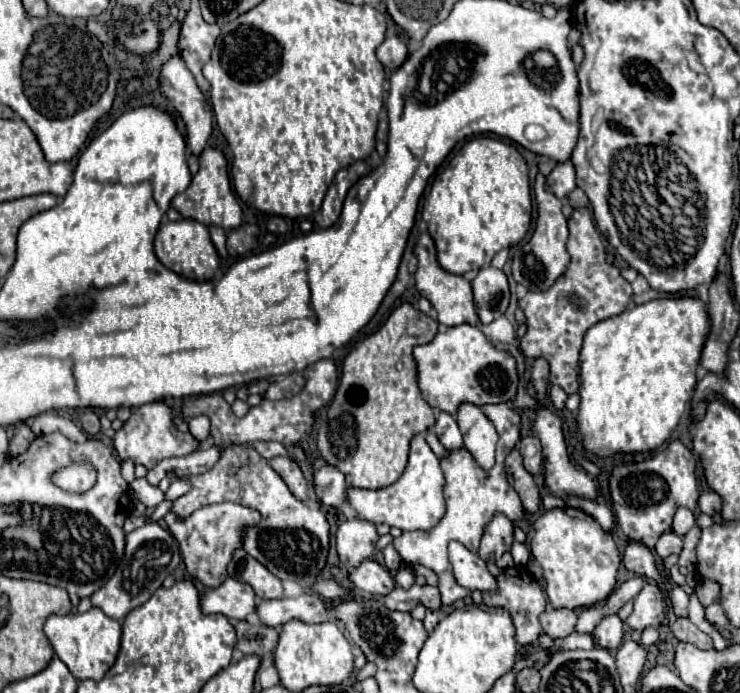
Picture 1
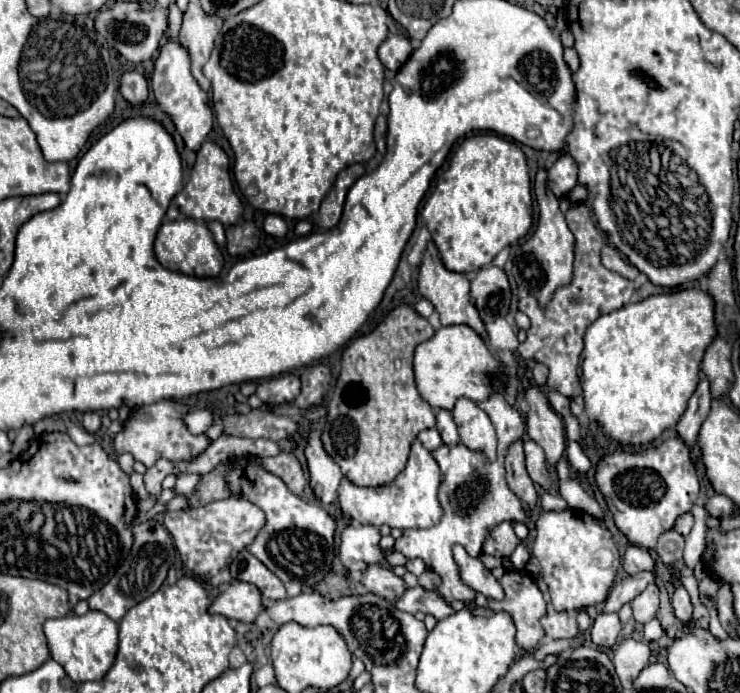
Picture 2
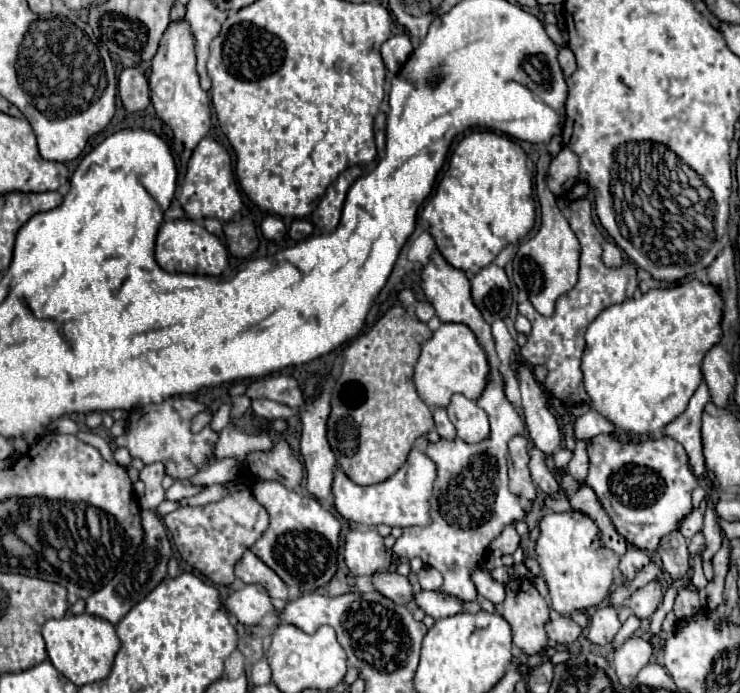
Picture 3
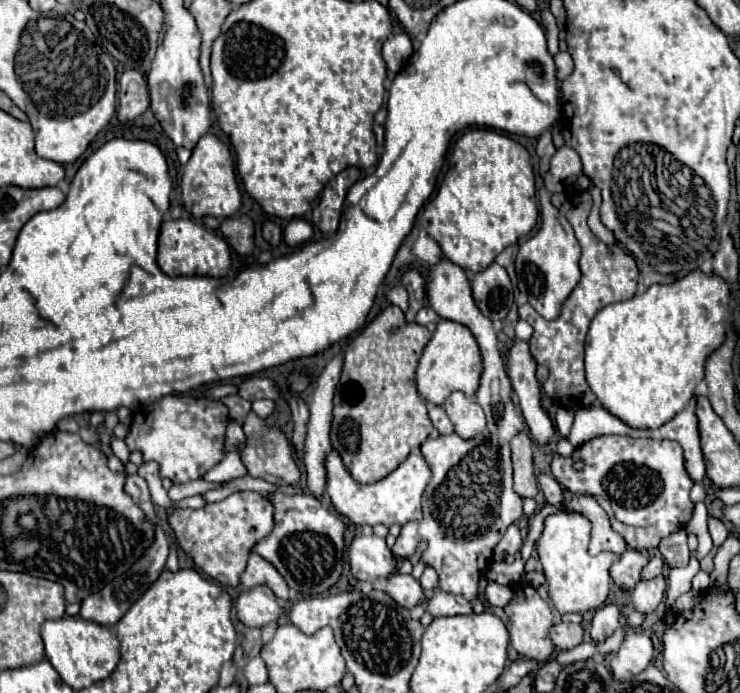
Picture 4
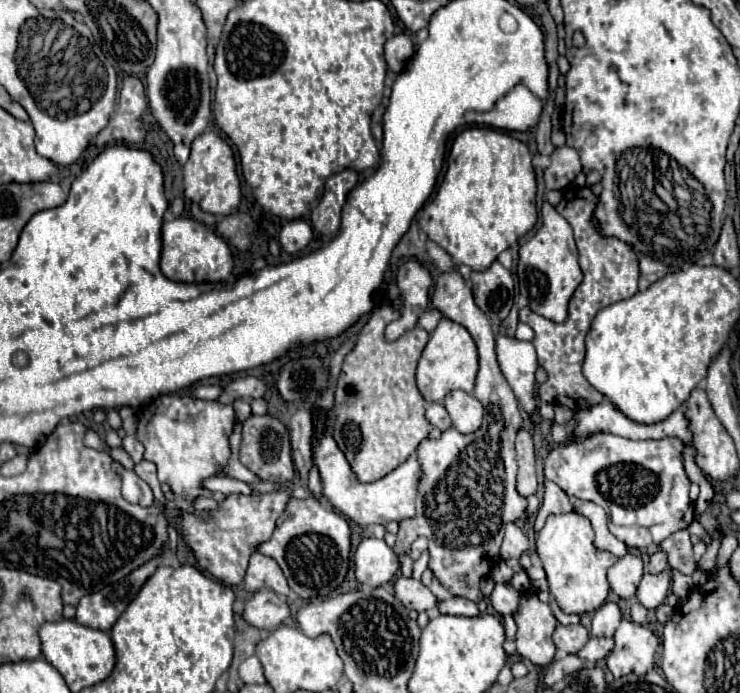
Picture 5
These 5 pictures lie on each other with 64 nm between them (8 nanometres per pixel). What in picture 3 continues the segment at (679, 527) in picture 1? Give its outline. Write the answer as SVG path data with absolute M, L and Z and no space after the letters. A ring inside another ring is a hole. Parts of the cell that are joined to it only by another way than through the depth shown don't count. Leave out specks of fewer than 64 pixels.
M700 504L700 508L698 510L692 510L682 522L680 522L680 526L678 526L678 530L686 536L686 538L692 538L698 530L702 530L702 522L704 522L704 518L702 518L702 514L704 514L704 508L707 507L707 504Z

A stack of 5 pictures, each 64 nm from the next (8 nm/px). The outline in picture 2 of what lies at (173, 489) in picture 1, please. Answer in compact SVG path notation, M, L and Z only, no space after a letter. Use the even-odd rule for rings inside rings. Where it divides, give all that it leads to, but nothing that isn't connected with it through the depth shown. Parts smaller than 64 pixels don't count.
M182 474L176 478L176 486L174 486L174 494L176 496L190 496L198 484L200 476L196 474Z

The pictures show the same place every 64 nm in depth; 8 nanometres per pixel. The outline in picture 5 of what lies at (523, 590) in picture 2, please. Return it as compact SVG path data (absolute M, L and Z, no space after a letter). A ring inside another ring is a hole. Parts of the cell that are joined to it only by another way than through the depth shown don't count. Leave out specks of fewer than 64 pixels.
M536 592L520 594L520 608L514 612L516 620L516 648L518 654L534 666L548 666L556 656L552 642L554 626L558 624L550 606L540 602Z

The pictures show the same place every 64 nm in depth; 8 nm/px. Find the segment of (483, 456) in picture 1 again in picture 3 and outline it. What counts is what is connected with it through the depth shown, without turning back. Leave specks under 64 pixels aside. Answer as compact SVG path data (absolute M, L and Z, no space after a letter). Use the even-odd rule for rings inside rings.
M456 394L446 410L450 414L450 420L456 426L458 438L462 438L464 442L476 444L490 436L488 416L474 400L468 400L462 394Z

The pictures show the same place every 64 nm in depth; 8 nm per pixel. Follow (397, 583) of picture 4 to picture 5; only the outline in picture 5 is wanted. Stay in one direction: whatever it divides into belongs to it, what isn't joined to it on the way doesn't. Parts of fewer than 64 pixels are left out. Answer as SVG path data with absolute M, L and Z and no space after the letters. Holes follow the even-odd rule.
M396 576L392 586L394 586L394 596L410 610L416 610L416 612L426 610L426 612L430 612L438 604L438 598L420 580Z

